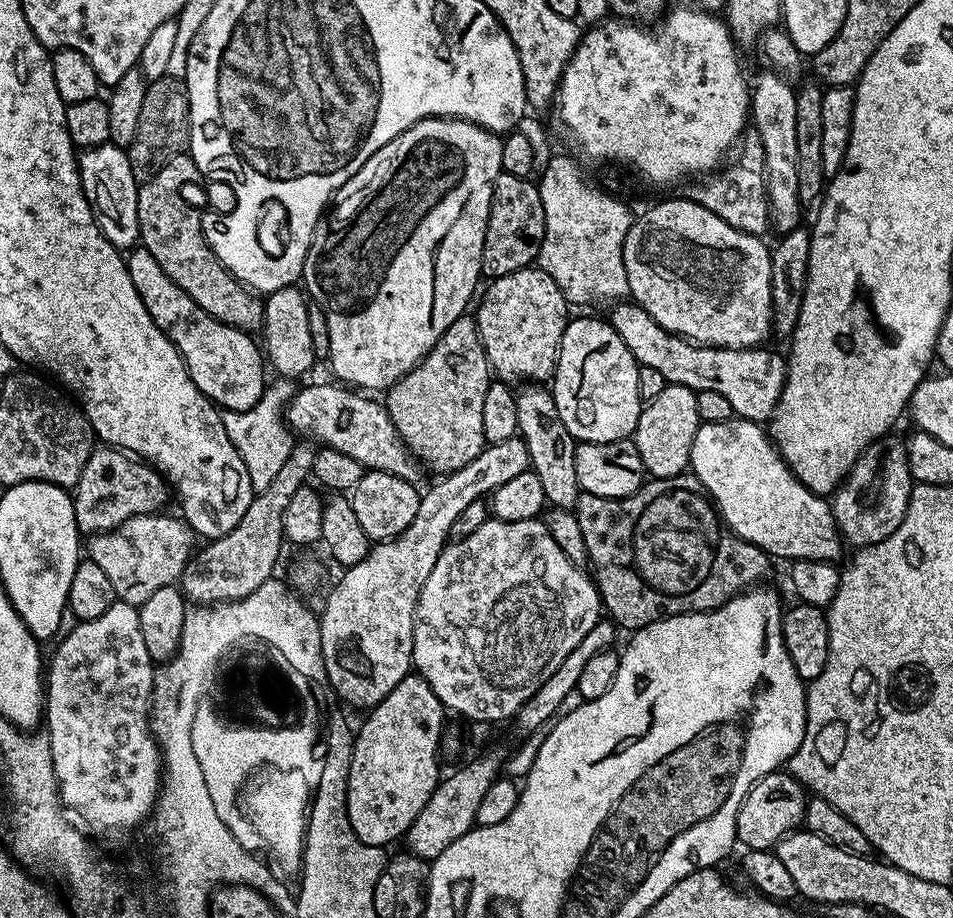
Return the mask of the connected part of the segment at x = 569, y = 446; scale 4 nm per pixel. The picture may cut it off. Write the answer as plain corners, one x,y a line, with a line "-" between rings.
524,386
516,392
518,402
518,433
526,442
526,450
530,454
530,468
538,474
538,482
542,482
544,499
551,507
575,509
582,491
578,482
576,469
577,441
566,430
566,422
558,414
558,406
554,402
551,391
544,386

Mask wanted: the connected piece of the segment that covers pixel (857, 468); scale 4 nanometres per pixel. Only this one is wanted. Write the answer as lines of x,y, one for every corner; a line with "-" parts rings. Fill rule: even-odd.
884,438
879,442
873,442
853,464
848,475
844,477
843,484
836,489
830,500
832,513
841,537
849,545
856,548
864,548
868,544
877,544
885,540
890,534
894,534
894,530
898,530
898,526
908,509
908,499
914,487
908,465
908,445
903,439
892,439

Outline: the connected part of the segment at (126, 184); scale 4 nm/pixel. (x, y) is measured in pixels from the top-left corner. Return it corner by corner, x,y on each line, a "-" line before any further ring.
111,142
102,146
85,148
79,153
80,184
88,194
92,212
96,216
96,225
114,247
131,250
140,244
138,226
138,182
132,173
128,153

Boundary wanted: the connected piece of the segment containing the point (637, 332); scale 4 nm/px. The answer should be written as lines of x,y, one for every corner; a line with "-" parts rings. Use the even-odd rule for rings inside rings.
613,307
610,323
626,342
637,364
654,366
658,374
669,384
686,386
698,393
715,390
730,402
733,413
741,420
764,422
776,409
780,392
784,389
786,360
776,352
767,352
767,347
755,348
709,348
707,344
693,344
691,340
667,332
643,308
640,312
618,312

